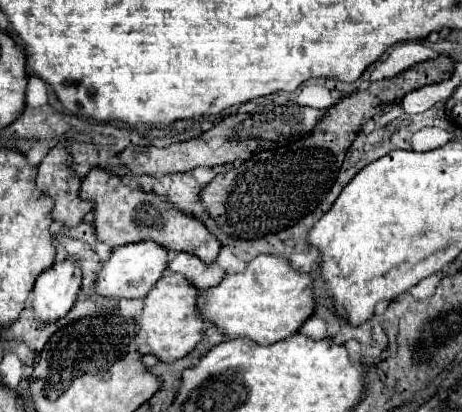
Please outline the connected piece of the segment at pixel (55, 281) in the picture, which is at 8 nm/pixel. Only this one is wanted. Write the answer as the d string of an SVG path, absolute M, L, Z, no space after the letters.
M77 260L55 262L35 282L31 298L35 316L43 322L63 318L75 304L79 288L81 288L79 262Z

